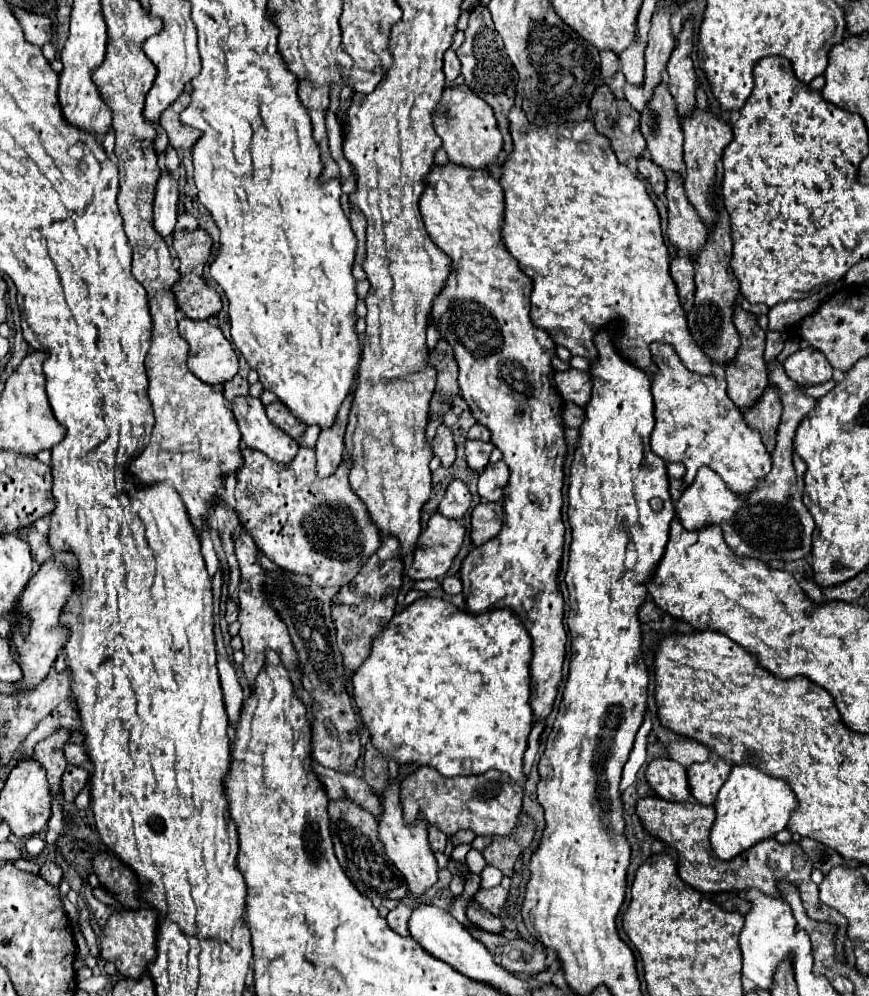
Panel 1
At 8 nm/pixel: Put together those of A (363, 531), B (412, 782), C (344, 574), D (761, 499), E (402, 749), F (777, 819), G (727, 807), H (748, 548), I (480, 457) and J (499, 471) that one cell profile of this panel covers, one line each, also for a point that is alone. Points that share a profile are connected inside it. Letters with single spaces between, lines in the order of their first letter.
A C
B
D H
E
F G
I
J

